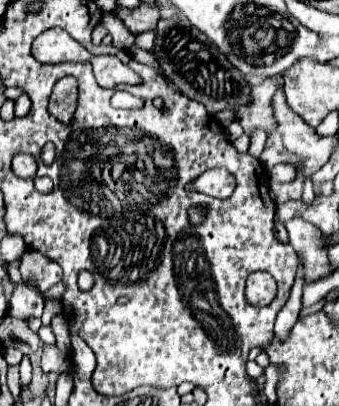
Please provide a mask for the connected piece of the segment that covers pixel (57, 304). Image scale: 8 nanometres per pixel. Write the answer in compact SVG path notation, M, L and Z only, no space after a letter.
M46 299L44 312L41 316L43 326L50 324L50 320L62 310L62 303L60 299Z

